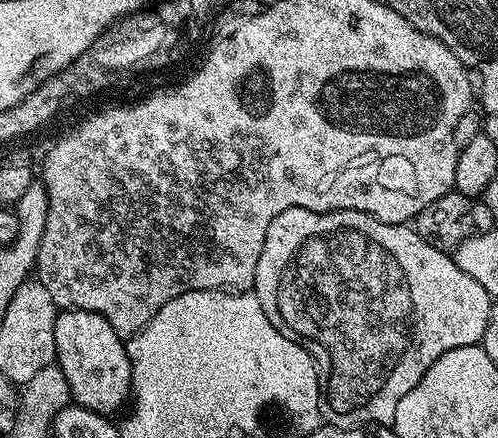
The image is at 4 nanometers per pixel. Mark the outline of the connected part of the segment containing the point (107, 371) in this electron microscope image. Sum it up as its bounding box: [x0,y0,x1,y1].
[56,309,132,414]

